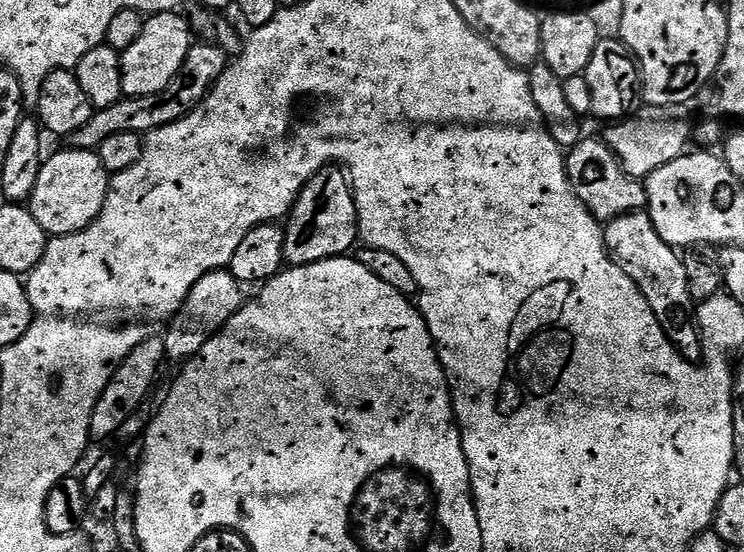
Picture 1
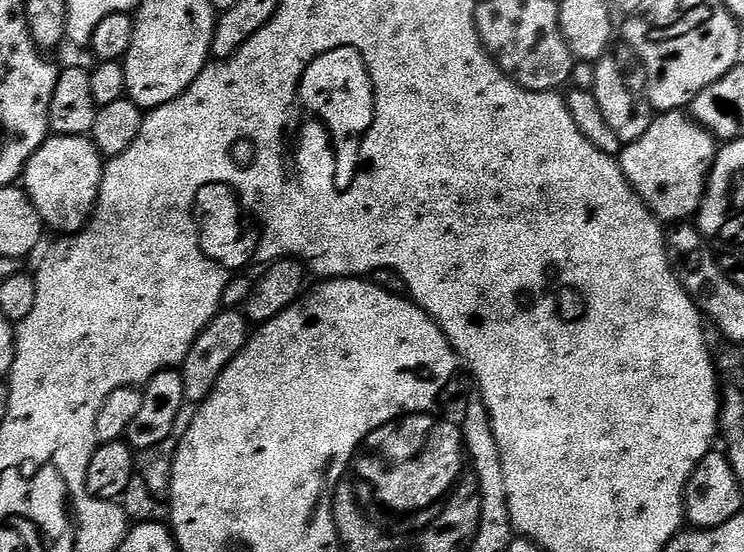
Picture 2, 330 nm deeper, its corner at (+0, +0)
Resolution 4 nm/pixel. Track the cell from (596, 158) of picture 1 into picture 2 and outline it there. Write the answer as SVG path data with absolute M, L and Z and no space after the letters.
M677 110L659 113L642 138L623 145L618 159L632 191L640 195L657 220L675 226L691 221L699 213L717 151L716 137L693 120L687 111Z

